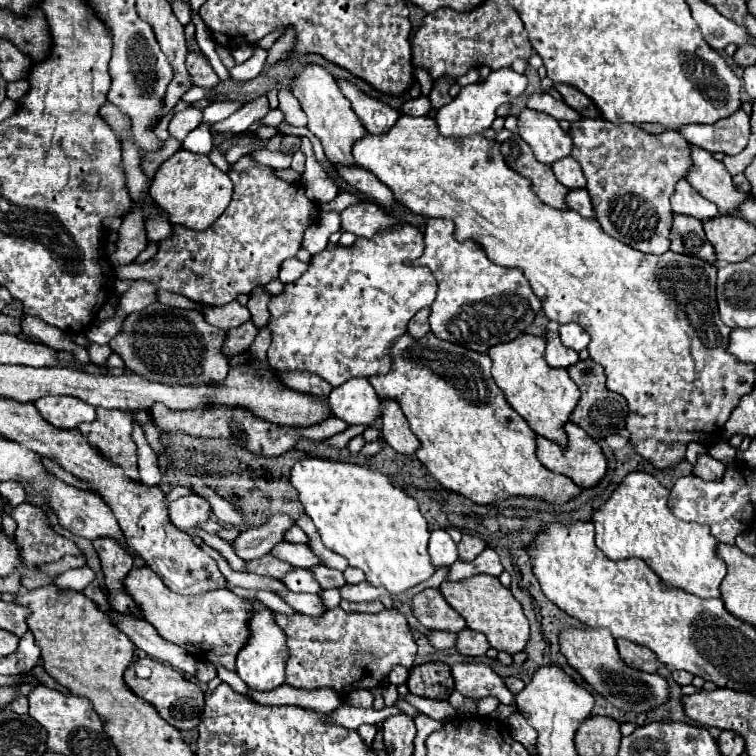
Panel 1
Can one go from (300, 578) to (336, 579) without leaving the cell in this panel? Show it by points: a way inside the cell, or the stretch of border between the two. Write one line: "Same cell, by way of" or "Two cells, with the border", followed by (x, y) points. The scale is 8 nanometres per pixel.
Two cells, with the border (309, 570), (310, 573), (313, 573), (314, 579), (320, 584), (321, 590)

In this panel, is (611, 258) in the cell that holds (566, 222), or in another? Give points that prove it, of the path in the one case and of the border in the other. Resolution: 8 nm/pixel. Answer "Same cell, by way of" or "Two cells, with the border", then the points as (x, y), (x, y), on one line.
Same cell, by way of (608, 246)

